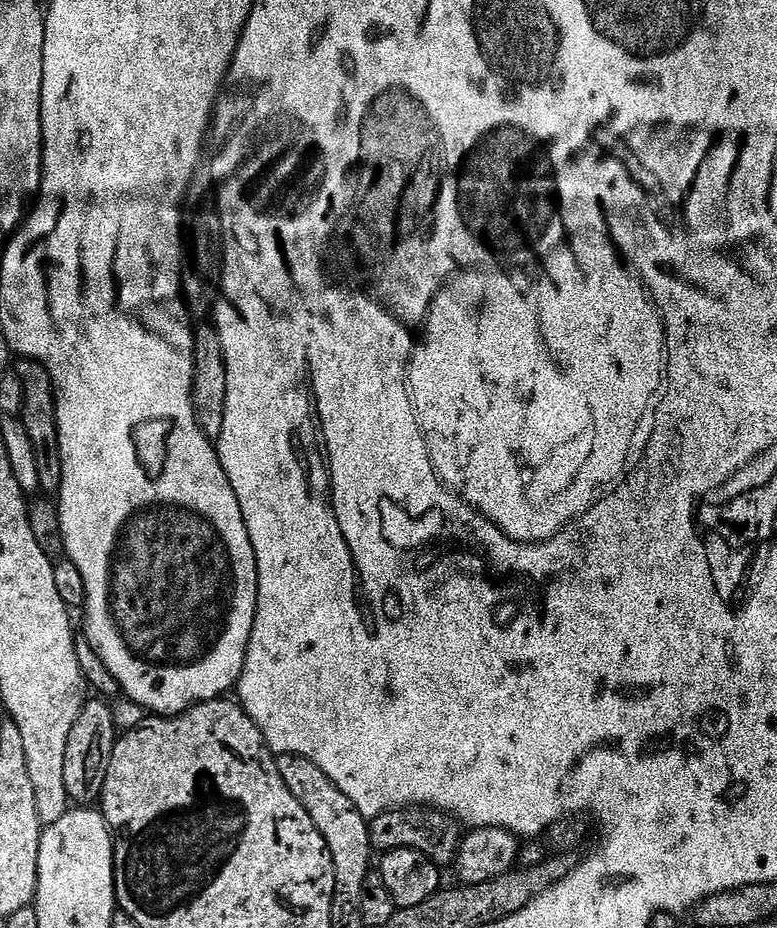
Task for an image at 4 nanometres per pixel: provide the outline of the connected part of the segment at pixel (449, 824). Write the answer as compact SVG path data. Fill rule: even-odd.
M423 806L395 808L393 812L383 812L369 823L368 833L372 839L372 847L377 853L414 850L433 860L437 866L455 865L462 841L462 825L455 816L441 812L439 808Z

